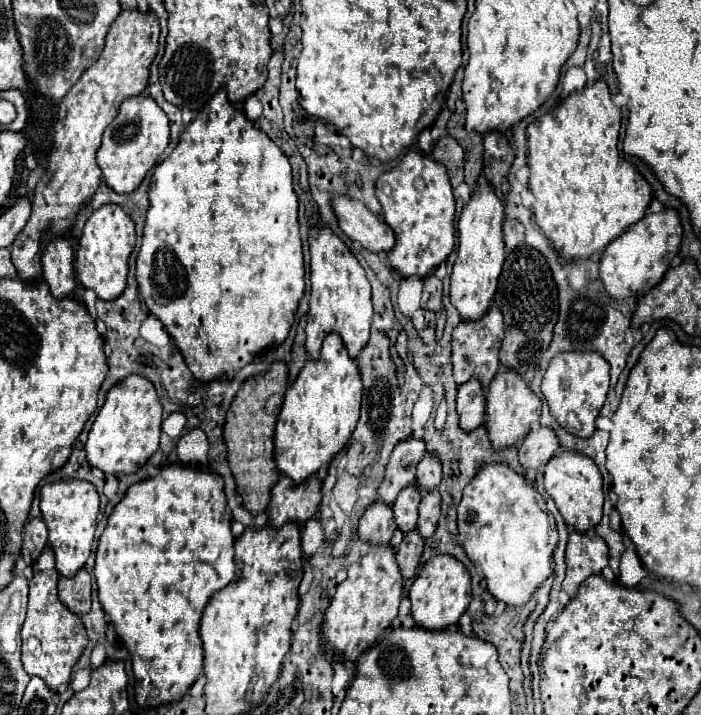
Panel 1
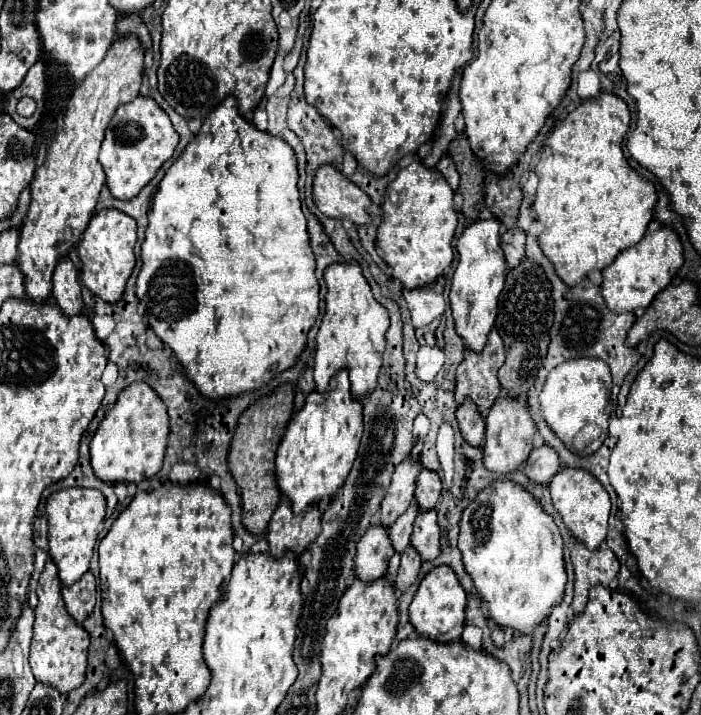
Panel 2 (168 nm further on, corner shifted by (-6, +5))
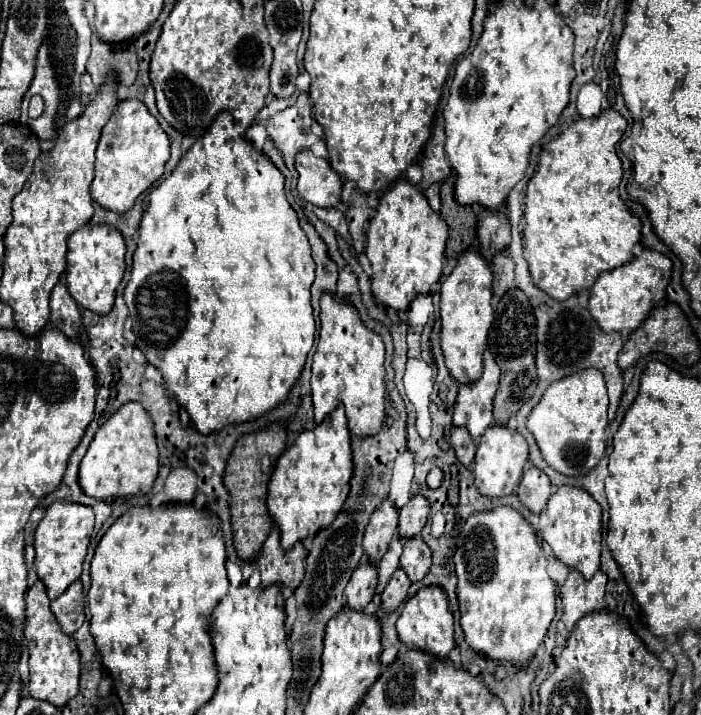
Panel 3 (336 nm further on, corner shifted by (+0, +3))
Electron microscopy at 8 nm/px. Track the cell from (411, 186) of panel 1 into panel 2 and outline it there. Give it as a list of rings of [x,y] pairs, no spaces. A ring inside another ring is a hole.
[[[420,160],[402,168],[396,180],[386,188],[376,248],[382,260],[392,268],[392,278],[400,280],[404,288],[412,290],[432,284],[444,268],[452,264],[452,238],[458,224],[452,198],[454,192],[440,172],[426,168]]]

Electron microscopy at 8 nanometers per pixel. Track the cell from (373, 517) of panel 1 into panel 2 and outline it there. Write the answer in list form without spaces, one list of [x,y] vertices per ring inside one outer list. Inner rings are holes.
[[[372,526],[364,538],[358,542],[358,552],[354,558],[354,572],[366,584],[372,584],[386,576],[388,560],[392,558],[394,548],[390,548],[388,530],[382,526]]]

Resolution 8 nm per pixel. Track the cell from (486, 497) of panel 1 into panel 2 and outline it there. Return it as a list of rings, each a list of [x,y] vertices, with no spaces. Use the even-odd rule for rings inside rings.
[[[510,480],[494,482],[468,504],[460,520],[458,548],[488,618],[500,628],[532,634],[564,598],[566,570],[558,526],[530,492]]]

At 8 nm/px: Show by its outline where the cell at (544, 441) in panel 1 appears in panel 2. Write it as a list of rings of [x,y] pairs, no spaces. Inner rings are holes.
[[[546,444],[540,446],[540,448],[534,448],[530,452],[530,458],[528,458],[526,466],[524,466],[526,476],[534,484],[540,484],[540,486],[548,486],[550,480],[558,474],[558,470],[560,470],[560,458]]]

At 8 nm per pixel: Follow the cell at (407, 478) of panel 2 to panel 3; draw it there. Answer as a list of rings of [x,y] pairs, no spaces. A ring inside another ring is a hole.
[[[384,498],[376,512],[370,516],[370,524],[364,534],[364,550],[372,562],[378,562],[384,556],[390,540],[396,536],[398,514],[400,510],[394,506],[394,502]]]

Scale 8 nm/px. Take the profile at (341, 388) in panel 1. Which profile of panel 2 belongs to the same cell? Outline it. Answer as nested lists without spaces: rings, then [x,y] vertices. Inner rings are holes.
[[[340,370],[326,394],[312,392],[306,404],[296,412],[286,428],[286,434],[276,454],[276,482],[280,492],[290,498],[292,512],[302,514],[308,506],[318,504],[344,486],[344,480],[356,460],[362,438],[362,404],[350,392],[346,370]]]

